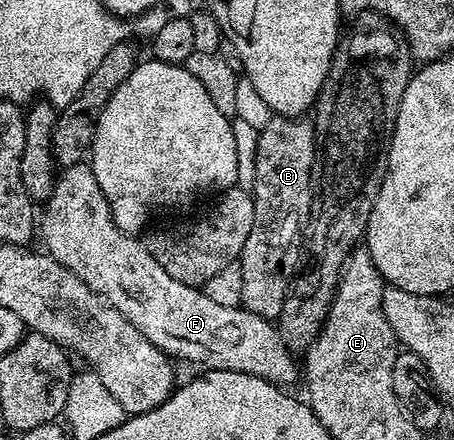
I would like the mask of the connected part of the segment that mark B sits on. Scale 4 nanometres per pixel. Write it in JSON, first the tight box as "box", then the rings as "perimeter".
{"box":[239,115,317,319],"perimeter":[[[280,115],[270,116],[269,121],[256,134],[257,162],[253,165],[253,206],[255,223],[239,258],[241,263],[241,305],[247,312],[266,319],[275,319],[283,311],[283,303],[290,296],[289,280],[301,261],[301,224],[308,222],[313,208],[313,179],[317,163],[317,134],[309,119],[296,119]]]}

